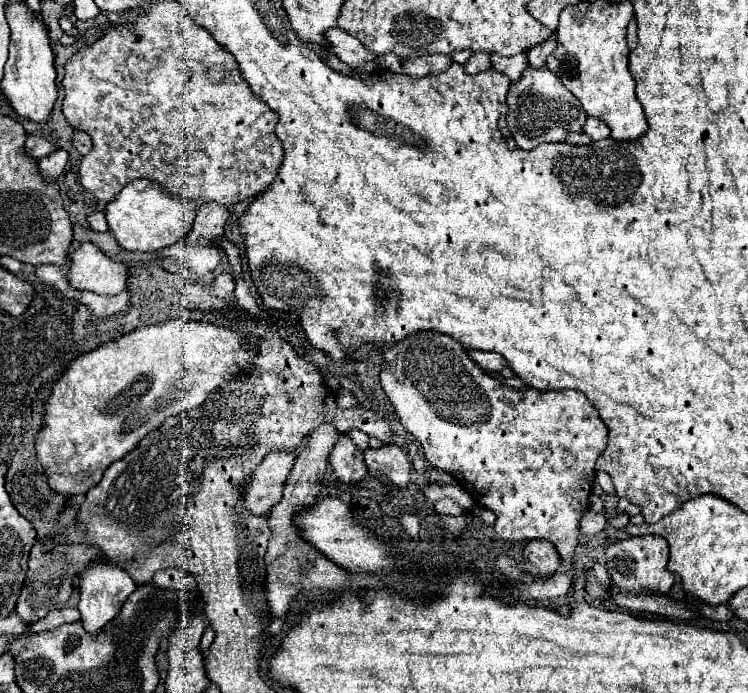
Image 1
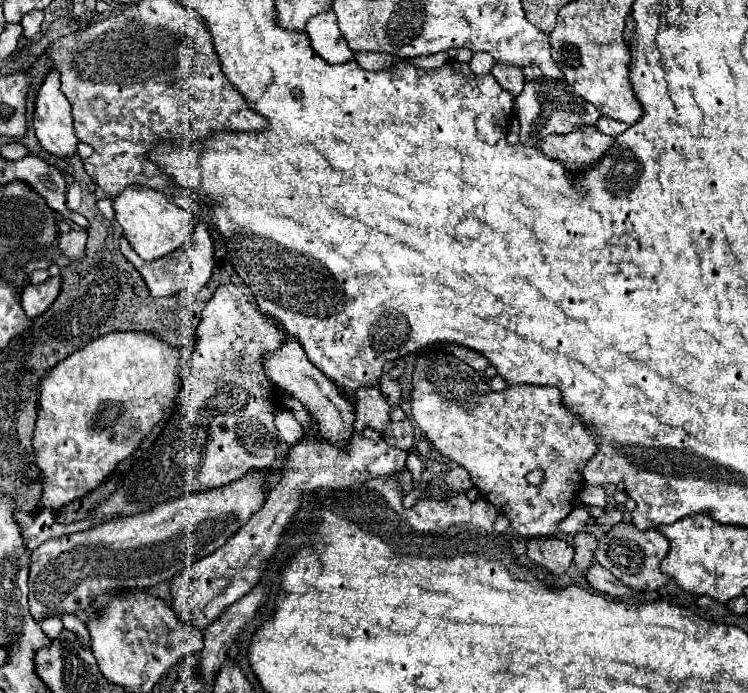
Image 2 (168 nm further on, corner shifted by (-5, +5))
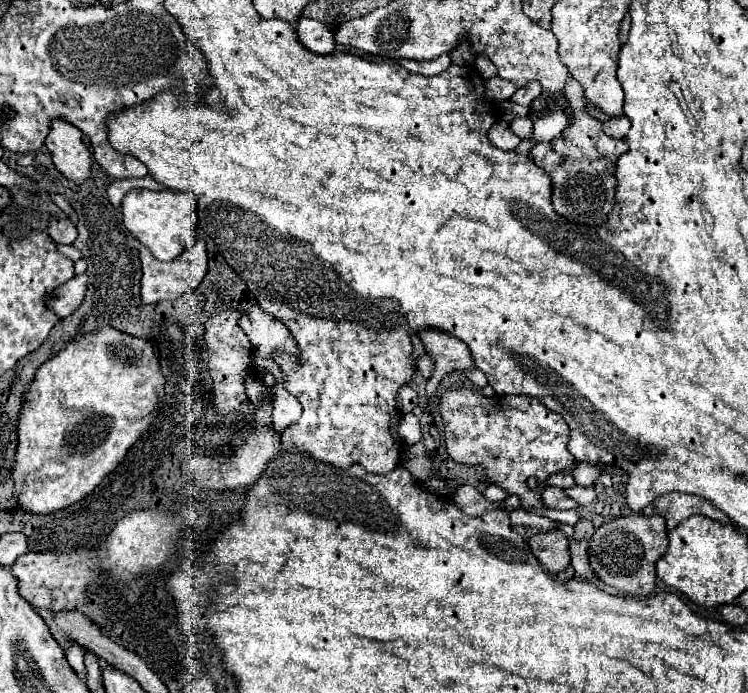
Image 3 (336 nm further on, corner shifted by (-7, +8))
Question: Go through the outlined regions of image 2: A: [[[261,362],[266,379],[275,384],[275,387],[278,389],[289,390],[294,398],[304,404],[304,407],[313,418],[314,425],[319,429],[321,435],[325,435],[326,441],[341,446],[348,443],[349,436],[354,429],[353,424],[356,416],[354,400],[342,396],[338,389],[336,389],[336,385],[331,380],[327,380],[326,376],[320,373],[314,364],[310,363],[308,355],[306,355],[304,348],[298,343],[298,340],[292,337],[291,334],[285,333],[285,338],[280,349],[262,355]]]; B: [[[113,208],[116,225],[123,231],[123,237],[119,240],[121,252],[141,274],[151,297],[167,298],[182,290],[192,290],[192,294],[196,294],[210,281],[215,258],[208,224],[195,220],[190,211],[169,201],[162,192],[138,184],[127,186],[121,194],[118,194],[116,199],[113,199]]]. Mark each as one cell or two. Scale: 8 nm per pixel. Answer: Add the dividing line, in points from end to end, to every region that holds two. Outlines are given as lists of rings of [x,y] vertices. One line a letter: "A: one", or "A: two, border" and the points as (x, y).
A: one
B: two, border (197, 220), (193, 232), (184, 243), (168, 254), (151, 261), (141, 257), (123, 237)

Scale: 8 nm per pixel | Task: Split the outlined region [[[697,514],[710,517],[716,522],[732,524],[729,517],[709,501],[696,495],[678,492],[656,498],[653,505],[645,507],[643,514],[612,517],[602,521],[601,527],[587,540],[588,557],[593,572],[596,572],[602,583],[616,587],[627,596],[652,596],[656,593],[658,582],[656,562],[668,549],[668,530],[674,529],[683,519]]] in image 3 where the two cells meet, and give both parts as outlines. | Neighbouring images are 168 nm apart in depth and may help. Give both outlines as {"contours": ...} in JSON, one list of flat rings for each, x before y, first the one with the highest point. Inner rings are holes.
{"contours":[[[673,492,672,494,662,495,655,499,653,505,645,507,644,515,660,515,666,521,667,530,674,529,683,519,691,515,704,515,716,522,732,524,725,513,722,513,716,506,709,501,698,498,696,495]],[[633,514,606,519,587,543,592,570,602,583,616,587,627,596,645,597,656,593,656,562,664,556,669,544,664,517,658,514]]]}

